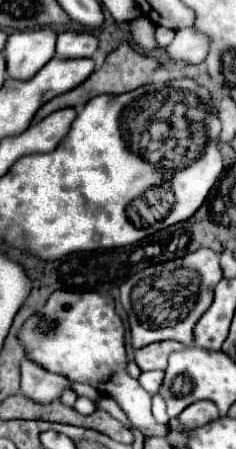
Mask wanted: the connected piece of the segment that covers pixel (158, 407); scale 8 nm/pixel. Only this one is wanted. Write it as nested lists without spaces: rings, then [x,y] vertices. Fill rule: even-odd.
[[[154,395],[152,397],[152,415],[154,415],[154,419],[158,421],[158,423],[164,423],[166,425],[168,423],[168,413],[166,413],[166,405],[162,403],[162,397],[158,397],[158,395]]]

